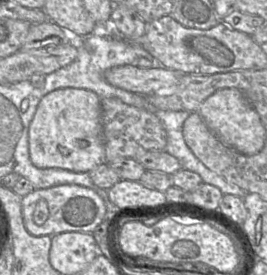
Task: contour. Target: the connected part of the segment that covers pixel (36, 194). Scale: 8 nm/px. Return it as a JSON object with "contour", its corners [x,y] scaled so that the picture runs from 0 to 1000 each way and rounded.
{"contour":[[[221,673],[127,687],[82,716],[86,804],[124,858],[199,858],[236,844],[348,847],[404,793],[386,724],[345,687],[300,673]]]}

